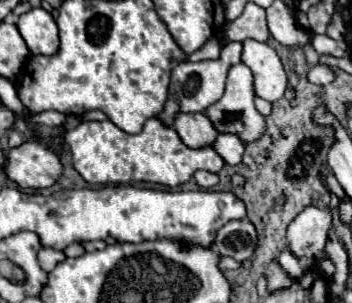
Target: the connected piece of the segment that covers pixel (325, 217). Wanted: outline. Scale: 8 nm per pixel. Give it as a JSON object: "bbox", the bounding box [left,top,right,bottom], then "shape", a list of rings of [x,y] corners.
{"bbox":[287,206,333,258],"shape":[[[307,206],[287,230],[289,250],[299,258],[313,258],[323,254],[323,246],[327,242],[327,232],[333,224],[333,214],[327,208]]]}

